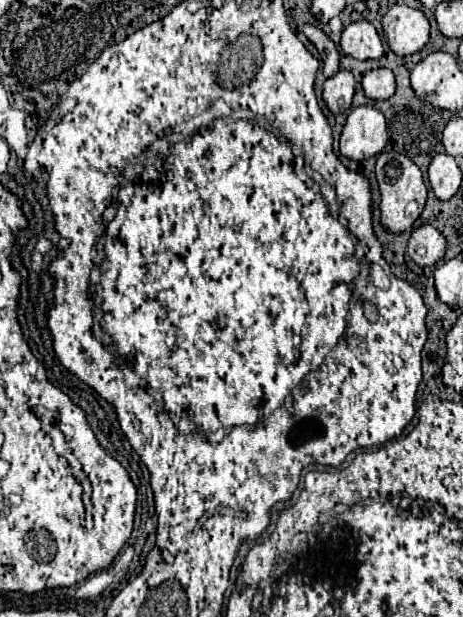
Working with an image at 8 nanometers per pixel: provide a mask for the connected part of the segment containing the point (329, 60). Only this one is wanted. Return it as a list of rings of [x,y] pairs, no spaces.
[[[304,25],[302,31],[316,45],[316,49],[318,49],[322,61],[324,61],[324,77],[336,75],[338,73],[338,59],[340,57],[338,57],[338,51],[336,51],[334,43],[330,41],[330,37],[322,29],[318,29],[314,25]]]

